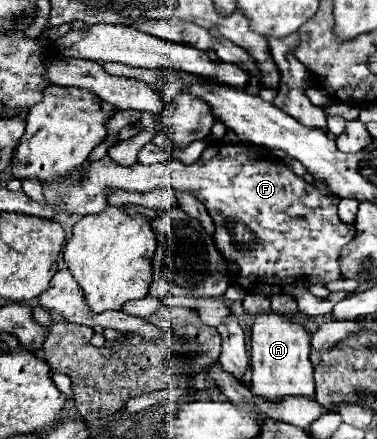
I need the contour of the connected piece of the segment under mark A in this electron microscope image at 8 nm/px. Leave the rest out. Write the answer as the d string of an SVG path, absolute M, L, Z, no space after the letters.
M268 312L258 314L252 326L250 340L250 388L254 394L270 400L282 400L282 396L310 396L314 398L314 378L310 364L310 334L302 324L290 322L286 316Z

